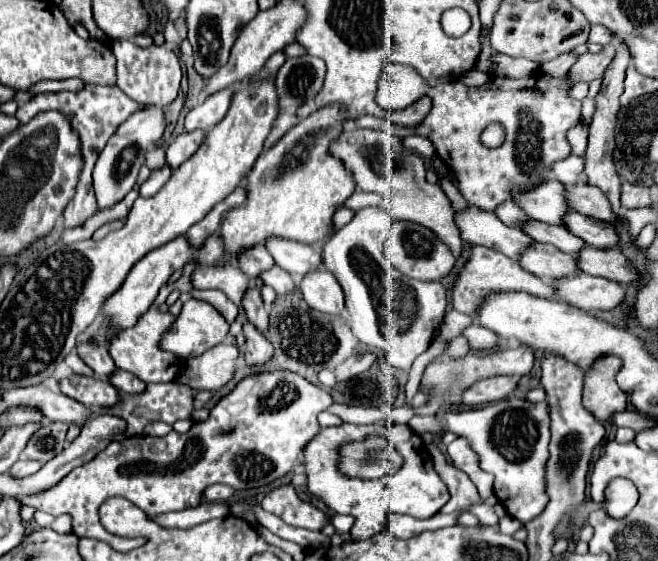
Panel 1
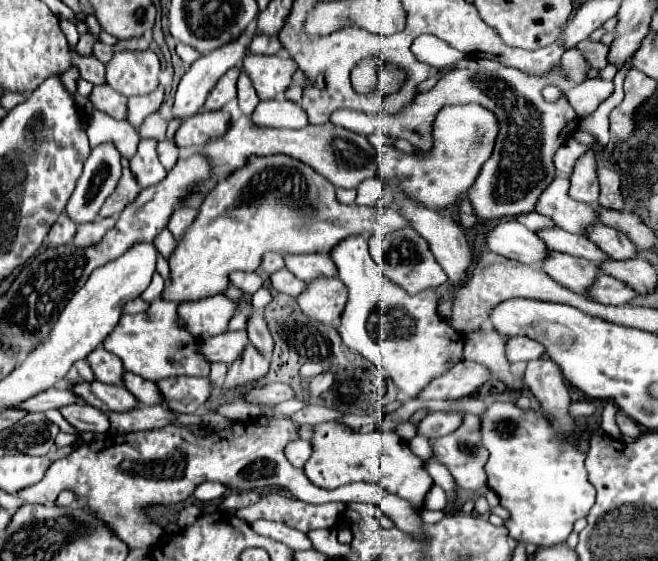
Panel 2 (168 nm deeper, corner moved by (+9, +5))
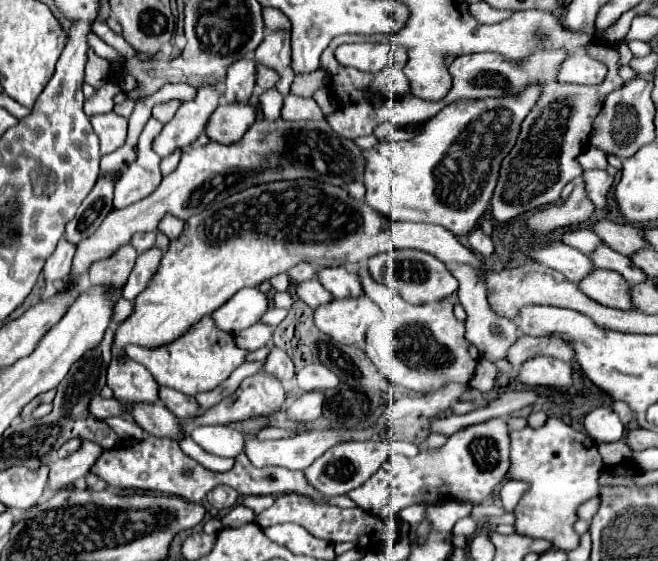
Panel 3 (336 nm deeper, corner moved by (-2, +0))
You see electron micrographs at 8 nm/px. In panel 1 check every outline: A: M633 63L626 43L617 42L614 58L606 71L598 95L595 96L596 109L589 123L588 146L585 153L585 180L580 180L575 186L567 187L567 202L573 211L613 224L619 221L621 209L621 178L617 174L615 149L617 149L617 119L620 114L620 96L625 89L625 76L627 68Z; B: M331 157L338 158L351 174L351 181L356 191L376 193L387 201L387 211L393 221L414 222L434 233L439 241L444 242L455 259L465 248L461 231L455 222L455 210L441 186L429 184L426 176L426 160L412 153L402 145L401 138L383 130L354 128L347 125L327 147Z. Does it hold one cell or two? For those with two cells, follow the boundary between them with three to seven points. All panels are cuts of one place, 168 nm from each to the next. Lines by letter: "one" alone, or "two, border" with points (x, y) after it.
A: two, border (583, 180), (597, 187), (607, 197), (610, 209), (618, 216)
B: one

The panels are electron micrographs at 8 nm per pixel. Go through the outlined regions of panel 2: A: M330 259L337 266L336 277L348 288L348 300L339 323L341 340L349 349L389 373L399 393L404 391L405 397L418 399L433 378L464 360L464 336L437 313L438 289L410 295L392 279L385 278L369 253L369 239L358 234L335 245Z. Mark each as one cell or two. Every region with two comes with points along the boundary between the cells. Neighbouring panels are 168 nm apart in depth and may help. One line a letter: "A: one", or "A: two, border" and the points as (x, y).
A: one

